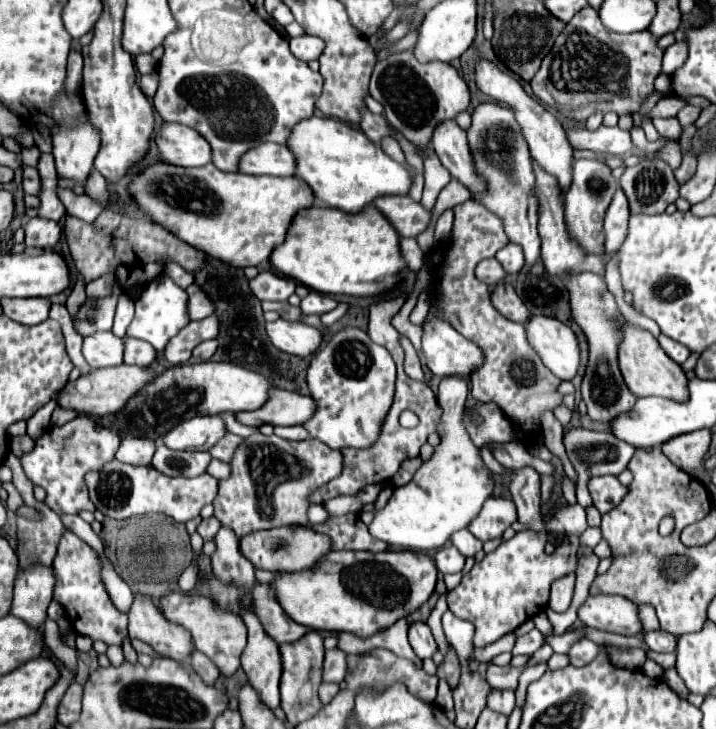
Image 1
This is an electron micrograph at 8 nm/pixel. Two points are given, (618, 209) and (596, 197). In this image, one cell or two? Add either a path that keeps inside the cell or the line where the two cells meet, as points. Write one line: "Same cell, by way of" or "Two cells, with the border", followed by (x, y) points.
Two cells, with the border (605, 256), (605, 233), (603, 228), (604, 215), (618, 187)

